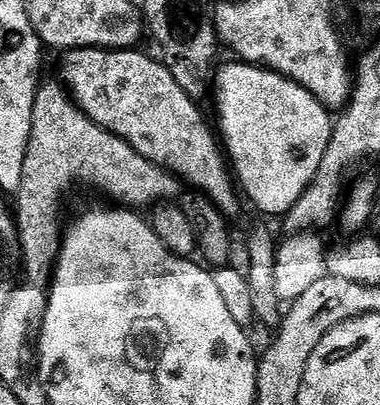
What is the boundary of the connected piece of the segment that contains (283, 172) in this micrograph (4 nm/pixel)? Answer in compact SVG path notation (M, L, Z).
M233 60L230 66L225 66L222 70L220 67L216 71L215 90L216 86L217 118L221 121L219 134L231 159L231 170L240 189L247 198L249 193L250 200L263 213L283 216L293 207L295 200L303 196L315 172L319 172L323 152L327 152L327 144L333 131L330 111L321 106L319 100L311 96L311 92L307 92L291 79L260 66L250 66L240 60Z

